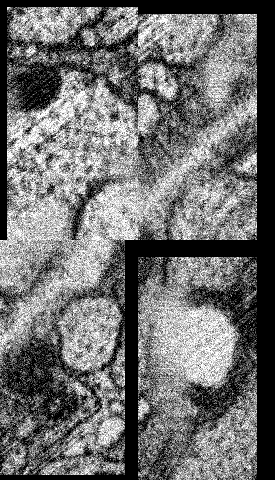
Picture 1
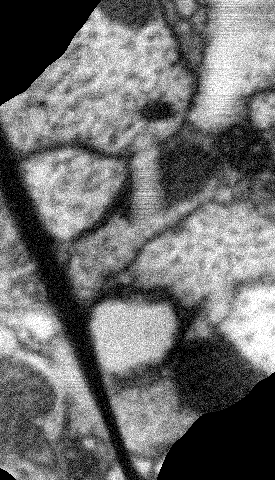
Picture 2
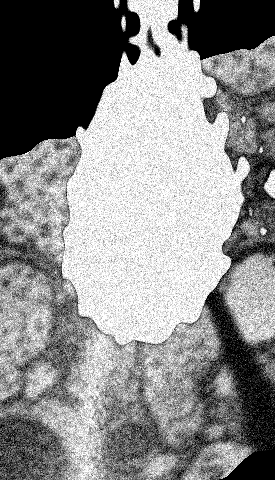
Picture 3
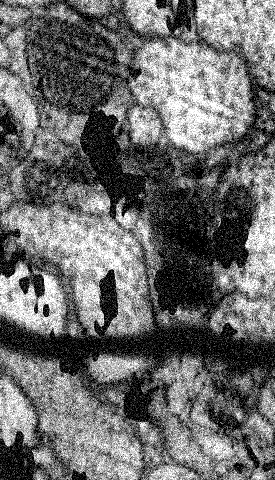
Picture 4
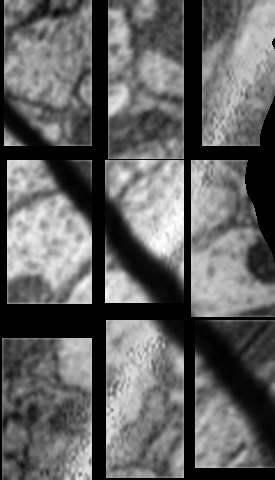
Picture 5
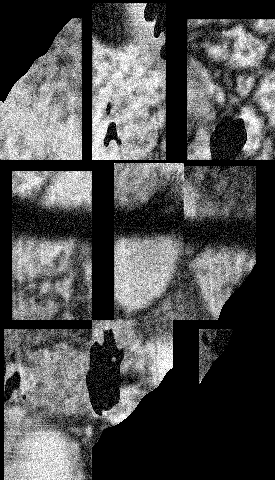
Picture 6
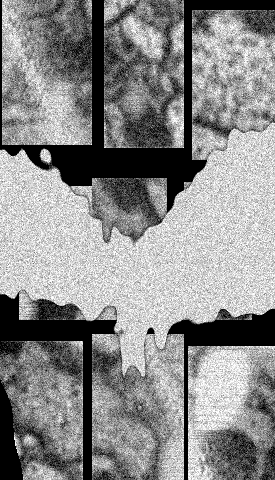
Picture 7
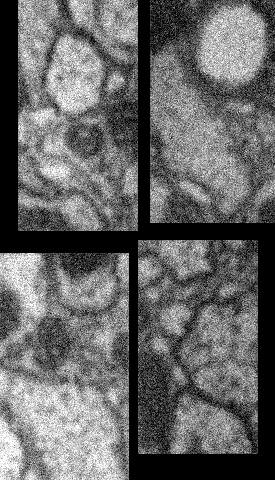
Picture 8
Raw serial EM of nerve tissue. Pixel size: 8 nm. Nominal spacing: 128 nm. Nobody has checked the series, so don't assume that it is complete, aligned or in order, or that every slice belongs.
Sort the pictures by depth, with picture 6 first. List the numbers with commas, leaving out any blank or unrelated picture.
6, 1, 7, 8, 2, 5, 4, 3

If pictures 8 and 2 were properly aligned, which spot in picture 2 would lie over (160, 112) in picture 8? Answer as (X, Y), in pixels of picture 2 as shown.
(143, 431)

